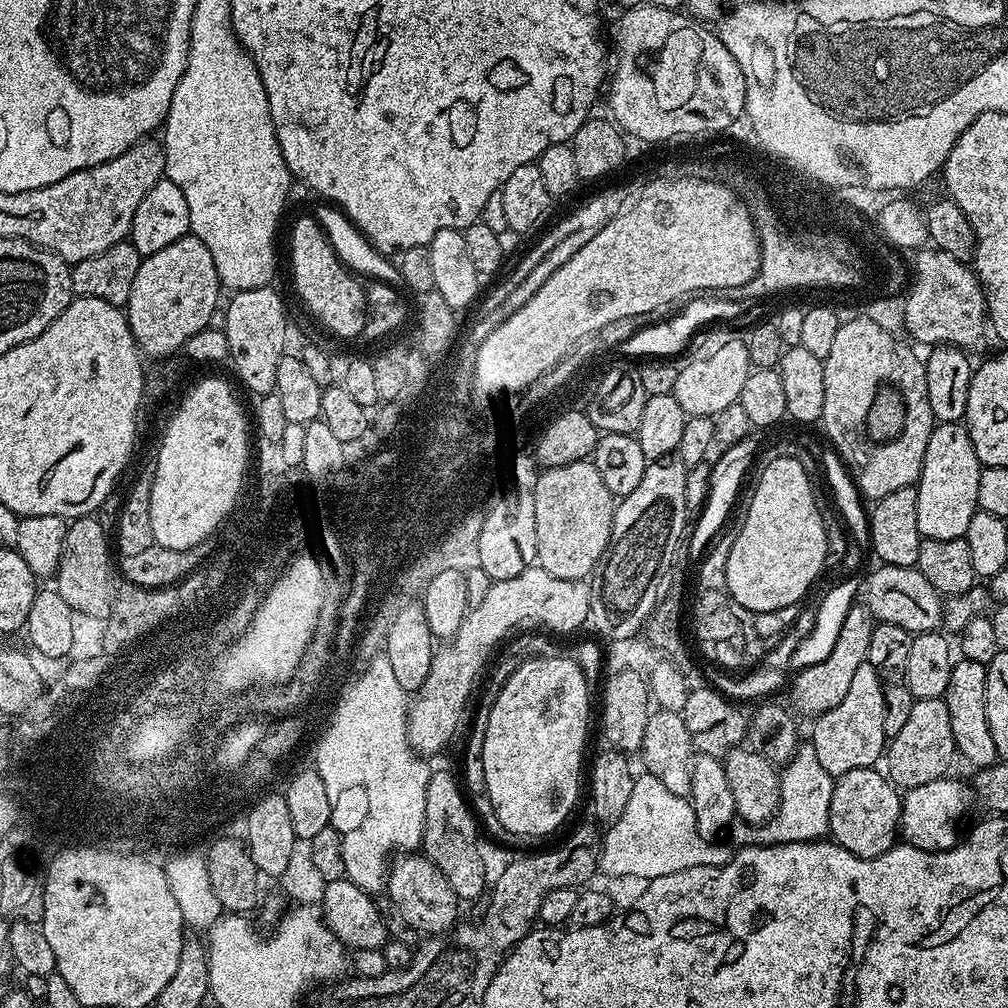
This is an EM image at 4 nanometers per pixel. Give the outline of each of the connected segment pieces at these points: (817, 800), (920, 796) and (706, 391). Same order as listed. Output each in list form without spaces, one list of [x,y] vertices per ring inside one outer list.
[[[801,743],[790,763],[783,765],[780,777],[780,808],[766,825],[767,839],[789,844],[799,840],[822,840],[829,835],[830,798],[834,777],[822,770],[818,754],[814,754],[811,743]]]
[[[945,778],[926,782],[926,786],[914,786],[903,793],[900,802],[899,835],[903,843],[927,852],[945,852],[957,844],[962,836],[960,819],[971,810],[974,796],[960,780]]]
[[[720,326],[717,332],[712,332],[704,340],[704,345],[689,358],[685,364],[679,365],[680,373],[678,374],[678,382],[674,382],[674,390],[672,396],[678,398],[678,406],[682,406],[682,410],[690,416],[711,416],[713,418],[719,416],[722,410],[726,410],[726,406],[737,403],[742,394],[742,385],[746,383],[748,373],[752,371],[752,363],[750,362],[750,354],[746,354],[746,342],[743,335],[738,331],[731,332],[731,327]]]

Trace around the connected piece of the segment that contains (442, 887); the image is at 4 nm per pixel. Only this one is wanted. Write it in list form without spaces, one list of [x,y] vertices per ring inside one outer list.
[[[400,854],[389,863],[386,873],[387,892],[397,914],[410,927],[424,932],[420,934],[448,932],[458,923],[456,915],[461,905],[454,890],[450,890],[450,882],[446,882],[446,874],[442,874],[442,870],[438,870],[438,866],[434,866],[434,862],[430,862],[423,854]]]

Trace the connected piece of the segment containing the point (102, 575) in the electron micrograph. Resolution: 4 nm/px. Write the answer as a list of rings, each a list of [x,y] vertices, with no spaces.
[[[95,515],[78,516],[69,523],[62,542],[62,558],[56,567],[54,587],[73,612],[104,618],[110,610],[114,573],[108,561],[110,536],[104,533],[103,526],[96,519]]]

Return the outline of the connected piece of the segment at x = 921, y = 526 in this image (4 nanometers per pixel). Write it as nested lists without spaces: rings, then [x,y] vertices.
[[[957,422],[955,424],[942,424],[937,423],[933,427],[930,434],[930,442],[926,442],[926,454],[924,455],[924,461],[922,462],[922,470],[920,471],[920,478],[915,485],[916,493],[918,494],[918,530],[921,537],[925,540],[959,540],[967,537],[968,527],[970,526],[970,518],[978,510],[978,478],[980,477],[980,469],[982,465],[978,454],[974,454],[974,442],[970,442],[970,434],[967,427],[963,423]]]

